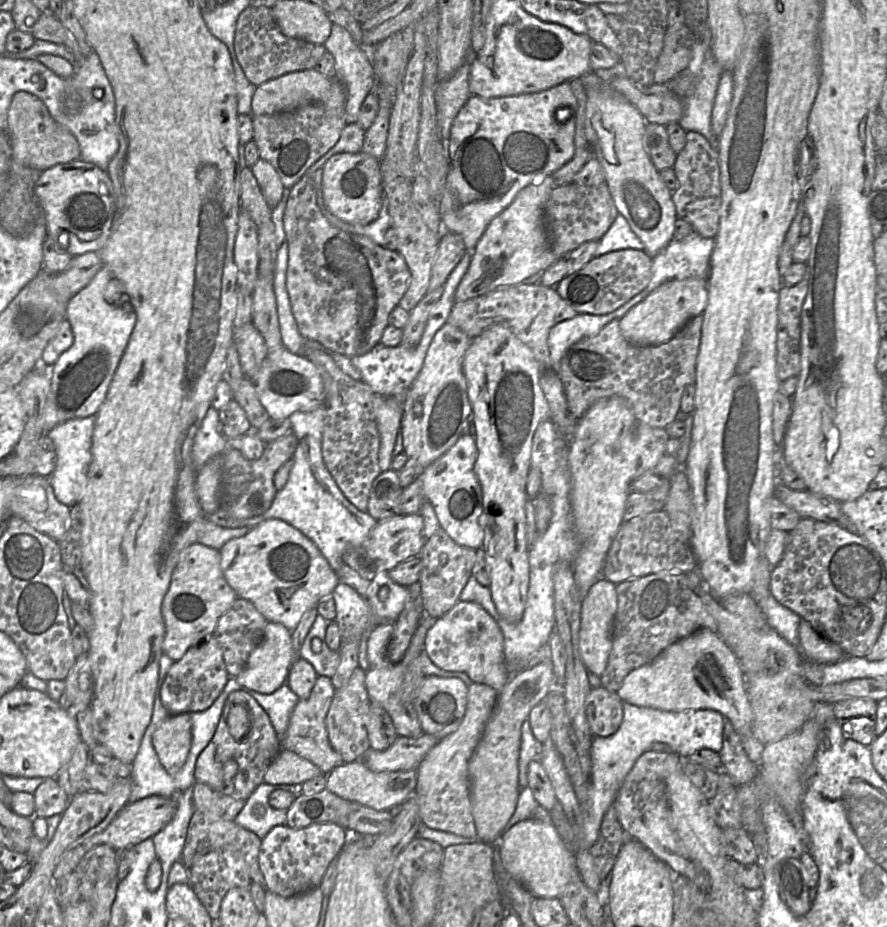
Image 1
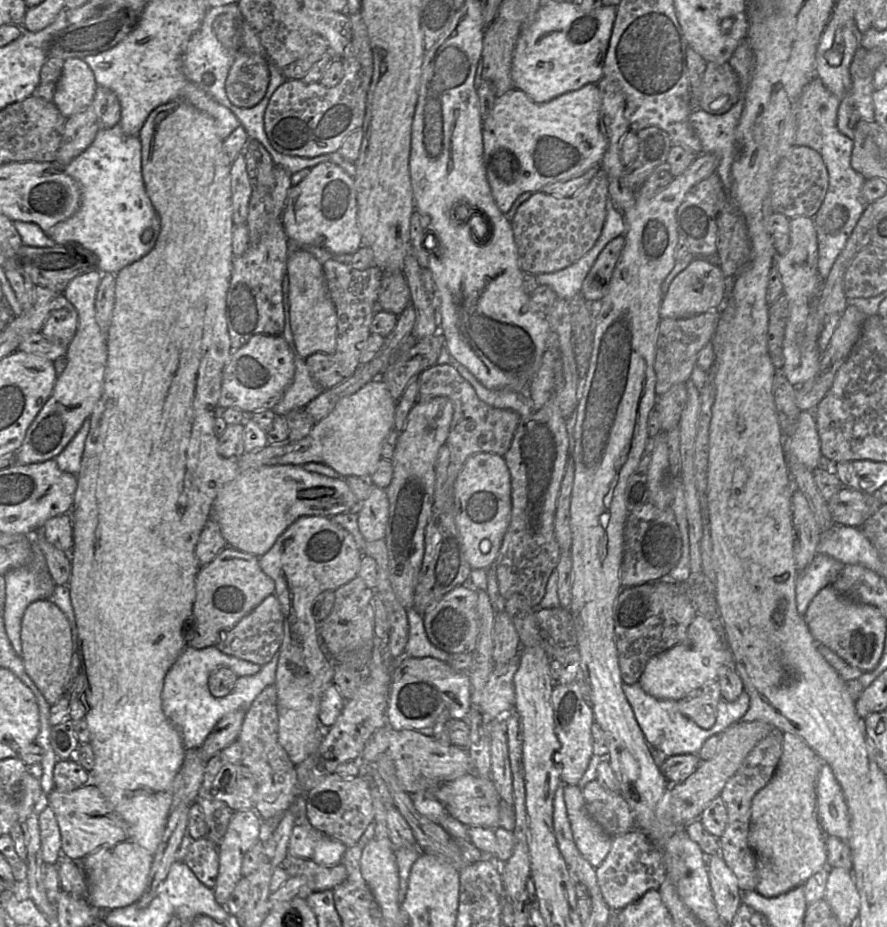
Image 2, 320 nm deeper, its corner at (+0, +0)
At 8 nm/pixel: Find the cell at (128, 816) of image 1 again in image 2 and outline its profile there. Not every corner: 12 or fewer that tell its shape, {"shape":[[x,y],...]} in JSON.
{"shape":[[94,783],[46,797],[61,855],[81,861],[129,840]]}

